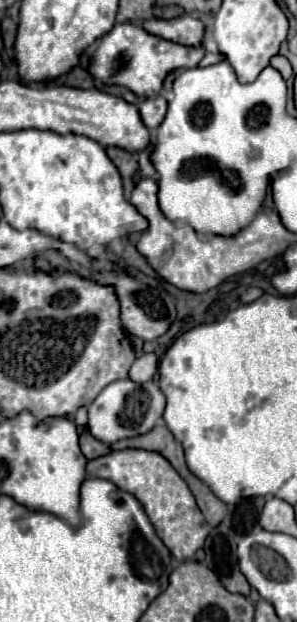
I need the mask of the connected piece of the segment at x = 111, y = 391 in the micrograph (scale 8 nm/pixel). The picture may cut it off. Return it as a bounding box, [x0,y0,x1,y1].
[88,379,164,443]

